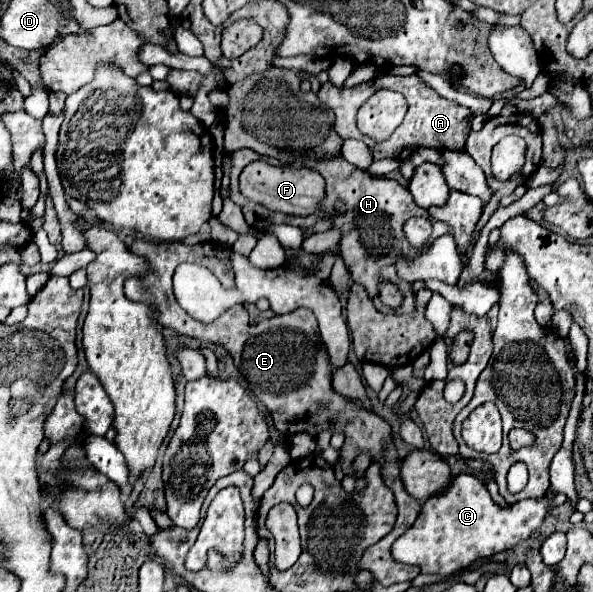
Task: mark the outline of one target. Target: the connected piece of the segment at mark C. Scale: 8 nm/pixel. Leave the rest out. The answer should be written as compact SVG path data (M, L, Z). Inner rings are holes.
M461 472L451 478L449 488L421 502L421 516L417 516L413 526L393 544L393 558L403 564L419 566L421 574L449 576L467 568L477 558L495 556L507 548L513 548L517 542L531 538L541 528L547 510L563 504L565 500L567 496L553 494L519 500L501 508L493 502L485 484L477 476Z

